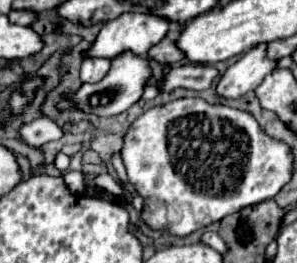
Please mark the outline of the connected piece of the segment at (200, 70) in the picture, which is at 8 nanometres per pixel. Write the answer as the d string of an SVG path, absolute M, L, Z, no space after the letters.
M183 65L177 69L171 69L171 73L165 77L165 83L161 85L161 93L165 91L173 91L177 87L185 87L185 89L195 89L195 91L203 91L209 89L215 79L217 79L219 71L213 65Z

